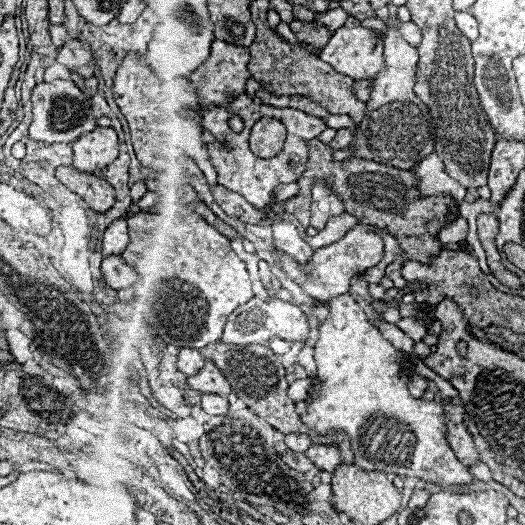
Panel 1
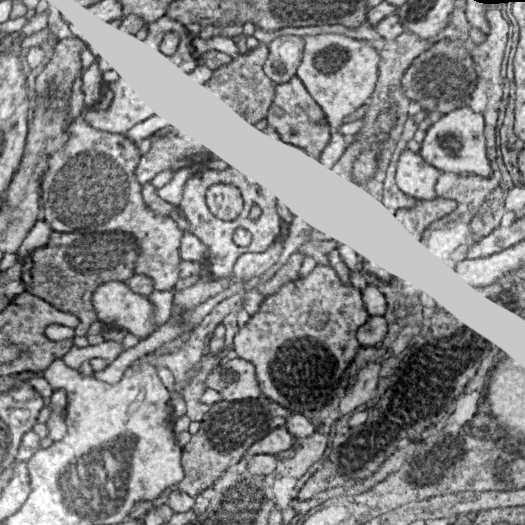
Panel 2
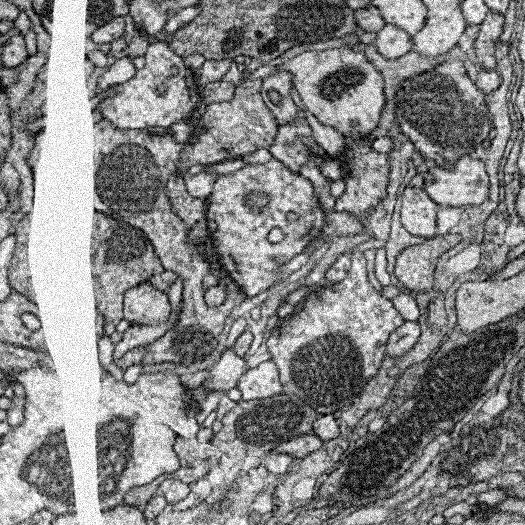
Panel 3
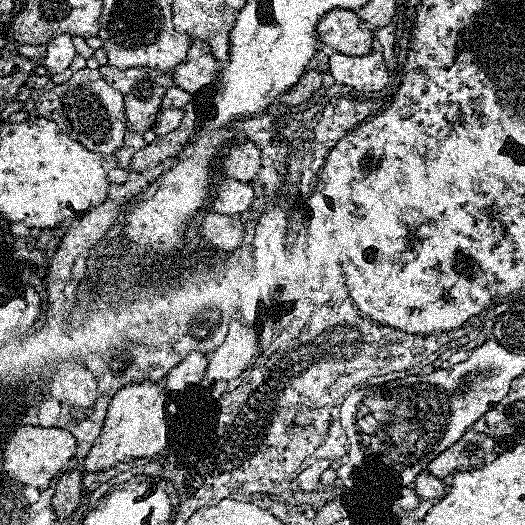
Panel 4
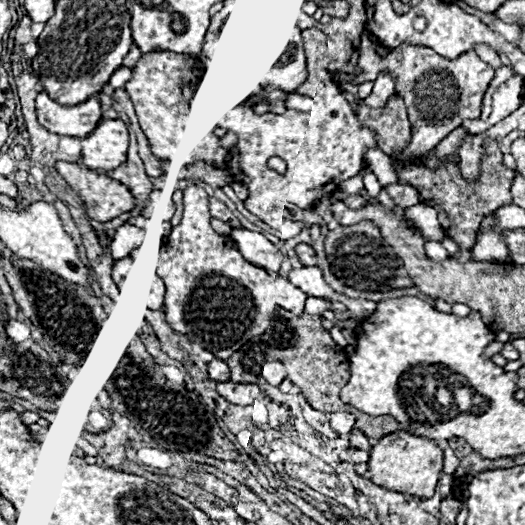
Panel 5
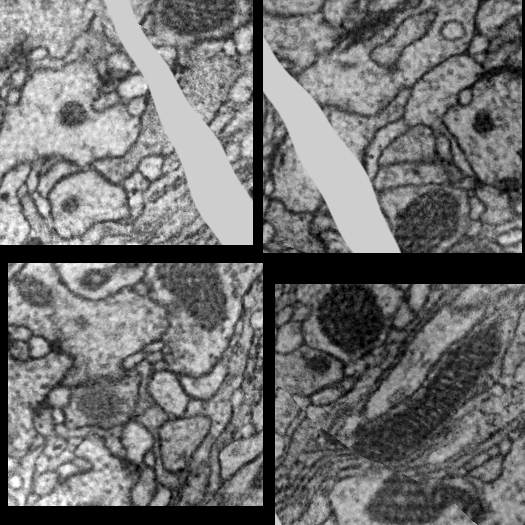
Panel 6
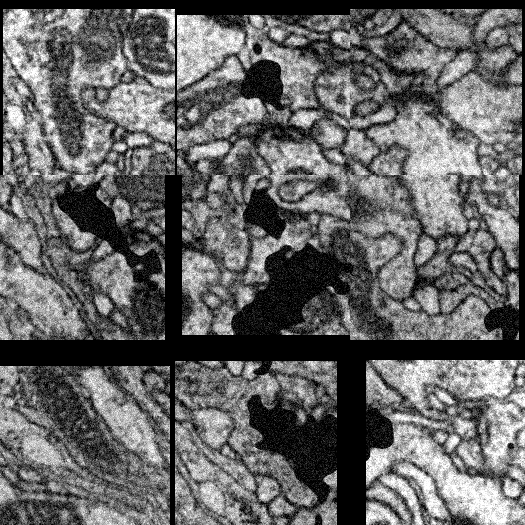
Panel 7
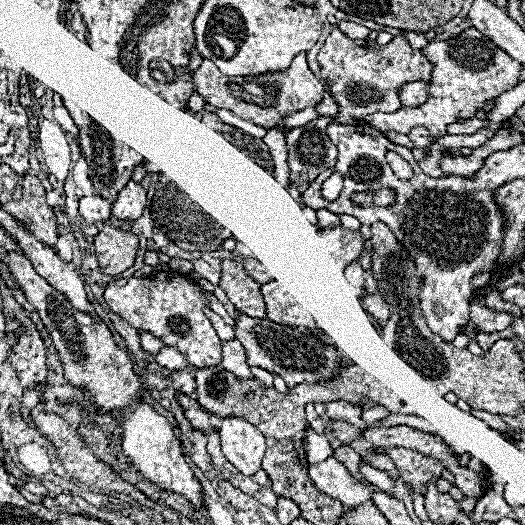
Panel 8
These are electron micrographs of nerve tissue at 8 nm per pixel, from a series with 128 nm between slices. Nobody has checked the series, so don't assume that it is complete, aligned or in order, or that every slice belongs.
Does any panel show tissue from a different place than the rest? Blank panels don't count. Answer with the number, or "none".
4

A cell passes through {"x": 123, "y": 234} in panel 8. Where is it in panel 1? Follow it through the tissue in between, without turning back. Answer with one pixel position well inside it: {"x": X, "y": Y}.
{"x": 97, "y": 192}

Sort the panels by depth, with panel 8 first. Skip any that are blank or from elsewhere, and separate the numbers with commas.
8, 7, 6, 5, 3, 2, 1

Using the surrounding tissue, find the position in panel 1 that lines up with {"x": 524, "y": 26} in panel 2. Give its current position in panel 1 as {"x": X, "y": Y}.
{"x": 5, "y": 8}

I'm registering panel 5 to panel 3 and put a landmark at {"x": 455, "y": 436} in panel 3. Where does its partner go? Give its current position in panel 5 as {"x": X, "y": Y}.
{"x": 61, "y": 363}

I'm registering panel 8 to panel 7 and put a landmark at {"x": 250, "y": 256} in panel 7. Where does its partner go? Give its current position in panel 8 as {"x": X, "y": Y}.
{"x": 270, "y": 301}

